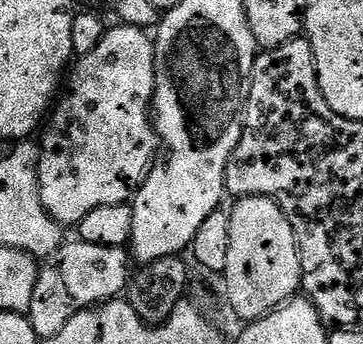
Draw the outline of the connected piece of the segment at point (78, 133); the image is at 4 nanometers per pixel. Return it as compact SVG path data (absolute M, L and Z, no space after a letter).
M109 26L105 30L102 41L98 41L98 45L93 51L81 55L75 60L74 66L67 76L66 86L59 98L55 100L54 110L43 128L43 131L45 130L44 144L38 147L36 176L38 177L38 186L40 186L40 200L48 216L64 229L69 229L68 227L72 227L72 229L79 228L81 221L86 217L86 213L94 213L94 209L98 209L102 205L127 204L140 190L140 186L147 181L148 175L154 166L154 160L158 155L158 136L154 130L153 120L150 118L152 94L156 92L156 44L153 36L147 31L140 31L136 27L115 26Z

